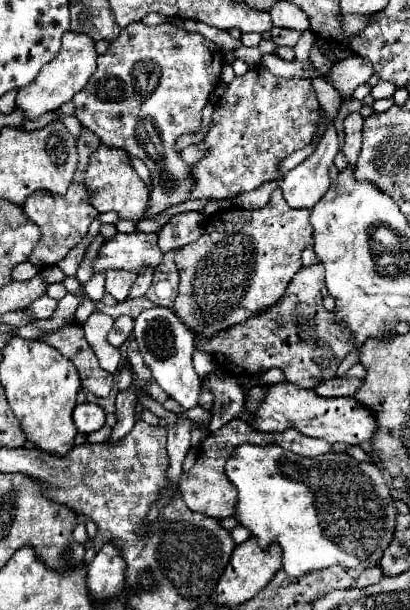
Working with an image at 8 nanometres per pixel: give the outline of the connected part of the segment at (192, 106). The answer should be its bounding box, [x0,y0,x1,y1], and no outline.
[73,21,223,219]

